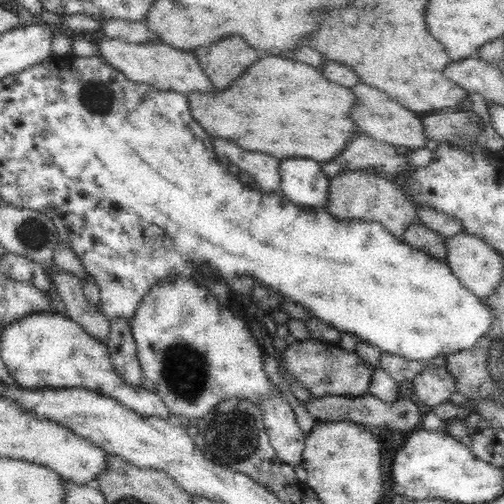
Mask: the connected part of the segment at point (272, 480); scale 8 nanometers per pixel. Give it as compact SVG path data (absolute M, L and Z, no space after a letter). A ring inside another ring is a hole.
M248 399L221 400L212 411L196 420L196 428L198 432L193 436L194 442L206 457L218 464L224 464L234 472L245 473L276 496L288 486L299 483L294 474L295 467L282 462L274 447L268 444L268 440L264 440L262 411Z

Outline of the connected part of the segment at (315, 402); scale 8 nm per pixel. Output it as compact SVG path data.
M366 395L359 397L347 396L325 396L312 397L309 402L302 403L306 412L314 419L321 421L346 421L358 423L370 429L378 426L388 426L391 430L405 432L409 434L419 428L421 416L427 409L422 404L413 399L396 399L390 403L384 403L382 400L374 397L374 395Z

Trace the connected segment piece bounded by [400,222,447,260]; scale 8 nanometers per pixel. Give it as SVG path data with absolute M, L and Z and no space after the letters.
M418 222L409 224L400 239L404 244L409 244L412 248L429 253L434 258L440 260L446 258L447 238L433 230L428 230L423 224Z

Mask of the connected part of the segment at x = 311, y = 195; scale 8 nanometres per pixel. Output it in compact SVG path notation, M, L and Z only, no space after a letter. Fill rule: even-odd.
M310 158L282 159L279 173L280 189L292 202L295 202L302 208L325 208L330 177L324 174L324 171L320 168L320 163Z

